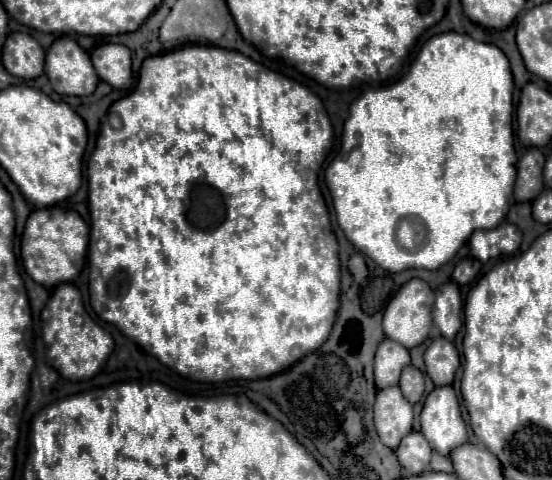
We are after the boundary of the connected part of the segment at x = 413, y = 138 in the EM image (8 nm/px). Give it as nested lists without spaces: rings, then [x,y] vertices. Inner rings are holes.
[[[439,33],[431,37],[419,51],[417,59],[413,61],[413,67],[407,71],[407,75],[397,81],[395,85],[389,87],[379,87],[379,89],[369,89],[363,93],[361,99],[357,99],[349,107],[349,119],[345,121],[343,127],[343,143],[337,153],[337,157],[327,165],[325,169],[325,183],[333,199],[333,209],[337,215],[337,223],[343,229],[345,237],[367,257],[371,257],[377,265],[381,265],[387,271],[403,271],[403,269],[437,269],[443,263],[447,263],[457,249],[469,239],[469,235],[475,229],[491,229],[497,227],[505,219],[505,211],[509,209],[509,197],[513,193],[513,183],[515,183],[515,149],[513,149],[513,77],[509,69],[507,57],[489,43],[475,41],[467,33]],[[405,217],[419,217],[425,227],[427,227],[427,243],[421,249],[403,249],[397,243],[397,225]]]

